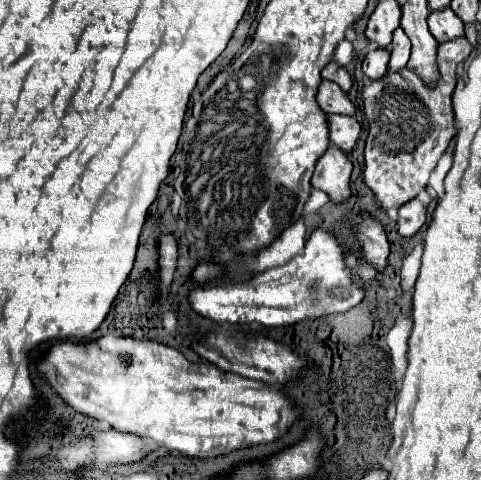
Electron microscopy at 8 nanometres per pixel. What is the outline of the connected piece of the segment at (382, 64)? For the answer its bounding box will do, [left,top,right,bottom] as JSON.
[363,48,389,78]

